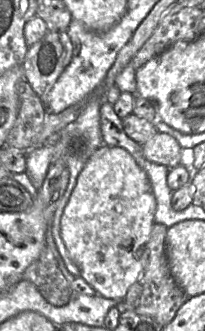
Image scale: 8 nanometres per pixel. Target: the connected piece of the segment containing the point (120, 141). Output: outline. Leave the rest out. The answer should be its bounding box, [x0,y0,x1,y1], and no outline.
[100,101,169,171]

